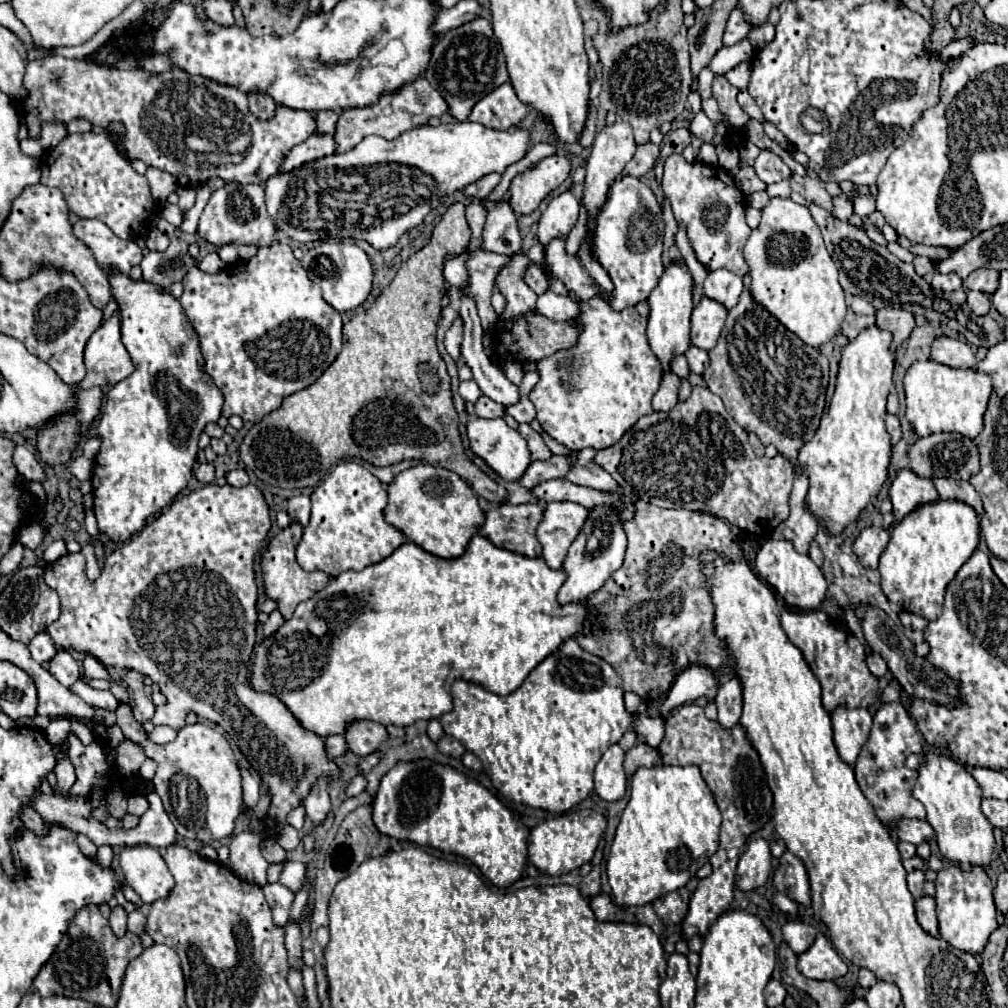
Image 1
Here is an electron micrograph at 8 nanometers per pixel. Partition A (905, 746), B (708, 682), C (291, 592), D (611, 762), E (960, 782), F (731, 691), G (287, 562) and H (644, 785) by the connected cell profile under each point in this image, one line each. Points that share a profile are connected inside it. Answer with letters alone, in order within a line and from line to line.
A
B
C G
D
E
F
H

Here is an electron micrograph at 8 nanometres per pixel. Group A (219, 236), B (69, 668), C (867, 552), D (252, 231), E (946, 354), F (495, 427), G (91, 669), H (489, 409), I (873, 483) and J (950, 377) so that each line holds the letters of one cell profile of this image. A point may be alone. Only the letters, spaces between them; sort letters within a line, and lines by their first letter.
A D
B
C
E
F
G
H
I
J

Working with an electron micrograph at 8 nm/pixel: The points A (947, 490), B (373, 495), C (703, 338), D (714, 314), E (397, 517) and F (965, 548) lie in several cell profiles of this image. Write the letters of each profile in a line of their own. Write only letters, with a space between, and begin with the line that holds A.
A
B
C D
E
F

